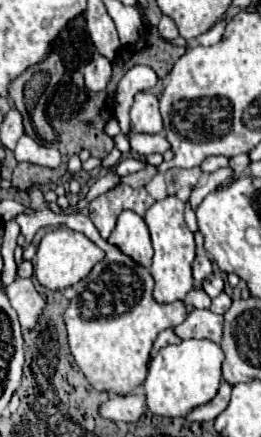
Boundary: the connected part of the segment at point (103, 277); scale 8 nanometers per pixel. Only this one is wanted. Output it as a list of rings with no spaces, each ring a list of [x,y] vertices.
[[[30,187],[26,193],[28,193],[28,205],[30,205],[32,213],[16,217],[16,223],[20,225],[22,233],[26,235],[26,241],[22,246],[23,250],[26,250],[31,244],[34,233],[40,227],[64,225],[64,227],[82,231],[102,251],[106,251],[104,261],[96,263],[94,269],[90,271],[90,275],[74,285],[74,291],[78,295],[70,301],[68,309],[64,311],[64,323],[66,323],[66,331],[68,331],[70,353],[74,355],[74,361],[80,367],[80,371],[84,373],[86,381],[100,393],[128,395],[132,389],[140,387],[146,379],[150,351],[152,351],[152,345],[154,345],[158,333],[172,325],[176,327],[186,319],[184,303],[182,301],[168,303],[168,305],[156,303],[152,299],[154,279],[150,277],[150,271],[146,267],[134,263],[118,247],[104,241],[90,219],[86,219],[84,215],[54,213],[48,207],[44,193],[36,187]]]

